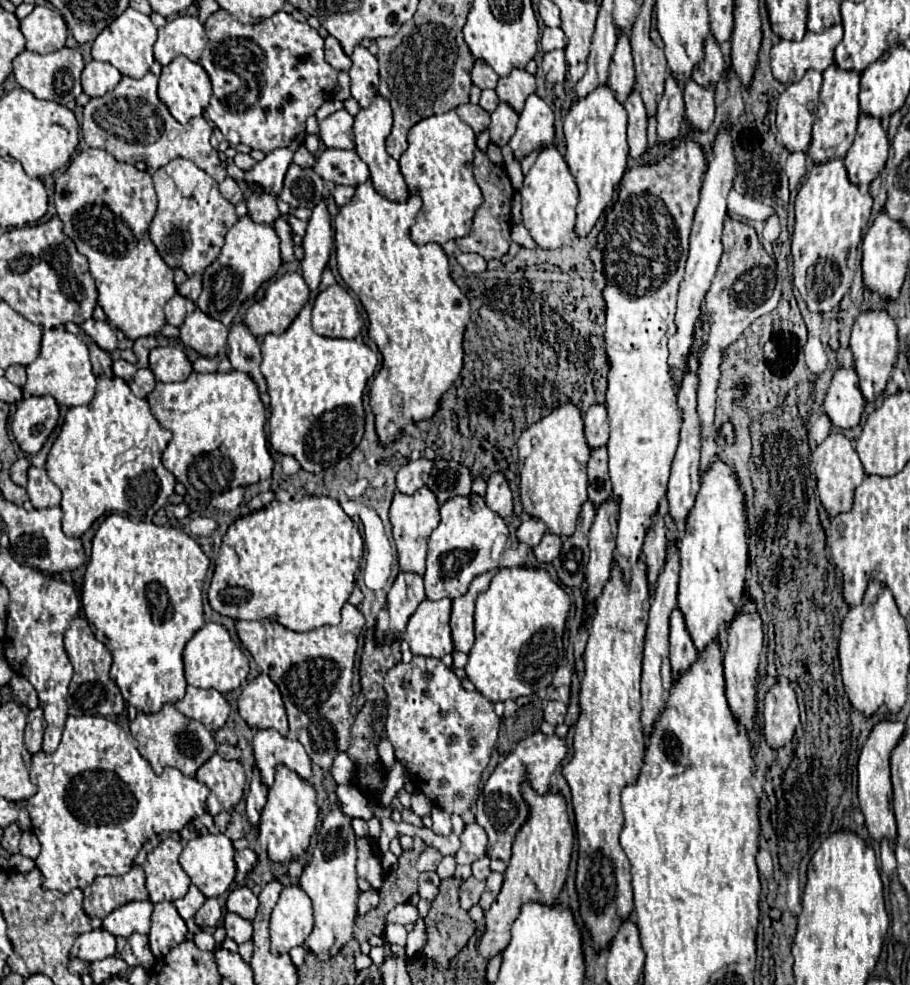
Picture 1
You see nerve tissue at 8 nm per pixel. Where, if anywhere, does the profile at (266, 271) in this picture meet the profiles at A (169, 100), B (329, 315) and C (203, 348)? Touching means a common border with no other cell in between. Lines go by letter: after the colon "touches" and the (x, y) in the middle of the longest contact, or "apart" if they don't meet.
A: apart
B: apart
C: touches (211, 316)

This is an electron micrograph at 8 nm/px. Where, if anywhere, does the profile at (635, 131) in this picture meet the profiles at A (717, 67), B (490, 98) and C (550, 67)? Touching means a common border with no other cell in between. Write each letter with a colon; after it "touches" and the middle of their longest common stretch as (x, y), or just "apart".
A: apart
B: apart
C: apart

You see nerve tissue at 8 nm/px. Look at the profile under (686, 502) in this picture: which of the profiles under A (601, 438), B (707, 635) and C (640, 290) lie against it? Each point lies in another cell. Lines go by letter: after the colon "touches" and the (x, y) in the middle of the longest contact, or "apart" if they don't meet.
A: apart
B: touches (694, 500)
C: touches (677, 446)

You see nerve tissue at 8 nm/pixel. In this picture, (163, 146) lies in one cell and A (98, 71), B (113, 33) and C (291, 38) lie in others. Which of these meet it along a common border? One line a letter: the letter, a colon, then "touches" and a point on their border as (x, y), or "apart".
A: touches (110, 90)
B: touches (136, 78)
C: touches (208, 120)

